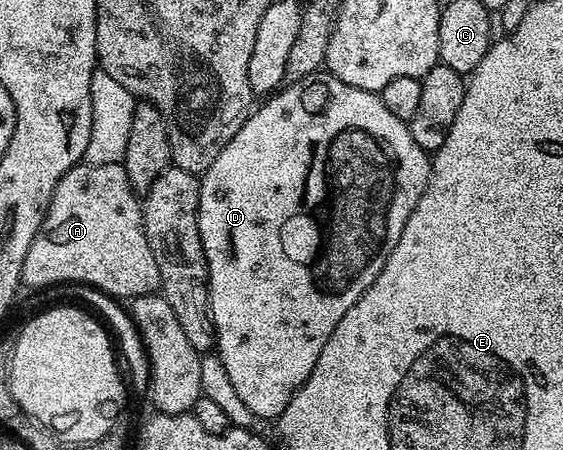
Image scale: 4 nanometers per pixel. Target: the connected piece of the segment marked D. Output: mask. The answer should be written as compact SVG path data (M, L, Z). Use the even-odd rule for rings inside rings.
M329 73L309 75L283 86L263 103L266 104L259 111L257 108L247 115L240 133L236 133L236 137L228 141L228 145L214 158L206 174L201 176L198 189L198 228L210 278L210 319L214 323L216 354L224 369L228 369L228 378L236 388L236 394L244 400L244 405L248 405L248 409L252 409L259 420L274 421L284 413L290 398L302 388L304 381L312 373L326 339L334 332L334 326L338 324L340 317L344 317L344 313L352 309L355 301L370 288L372 281L376 281L380 269L384 269L392 249L396 249L396 241L400 241L400 233L404 233L408 217L412 217L412 209L416 209L420 197L426 192L426 186L430 184L432 159L428 152L416 145L416 141L412 141L408 124L384 109L381 94L356 89Z

